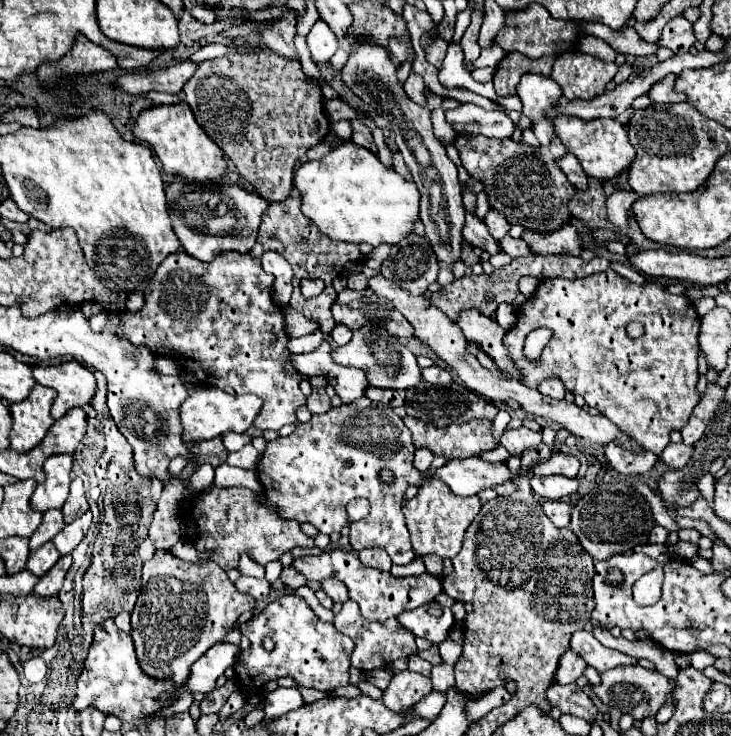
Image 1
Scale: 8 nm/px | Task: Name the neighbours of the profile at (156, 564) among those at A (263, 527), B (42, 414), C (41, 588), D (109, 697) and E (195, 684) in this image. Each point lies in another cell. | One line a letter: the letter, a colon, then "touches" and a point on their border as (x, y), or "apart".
A: touches (218, 565)
B: apart
C: apart
D: touches (150, 676)
E: touches (197, 660)

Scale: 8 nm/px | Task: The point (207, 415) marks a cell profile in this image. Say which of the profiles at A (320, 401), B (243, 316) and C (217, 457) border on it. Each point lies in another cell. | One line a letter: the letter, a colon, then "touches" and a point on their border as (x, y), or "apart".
A: apart
B: touches (237, 394)
C: touches (200, 441)

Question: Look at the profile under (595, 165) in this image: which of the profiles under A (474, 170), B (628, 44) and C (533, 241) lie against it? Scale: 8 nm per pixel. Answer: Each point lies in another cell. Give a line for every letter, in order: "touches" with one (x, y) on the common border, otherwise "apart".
A: touches (562, 143)
B: apart
C: apart

